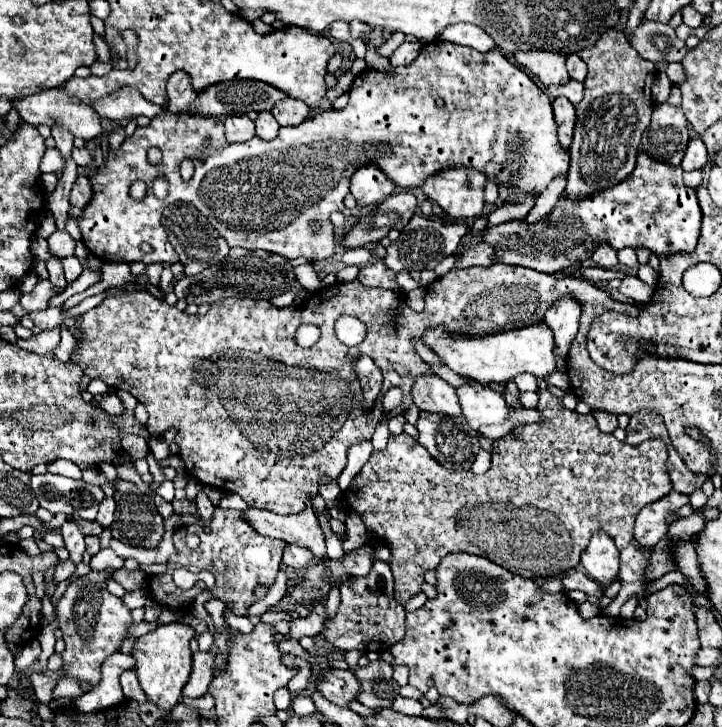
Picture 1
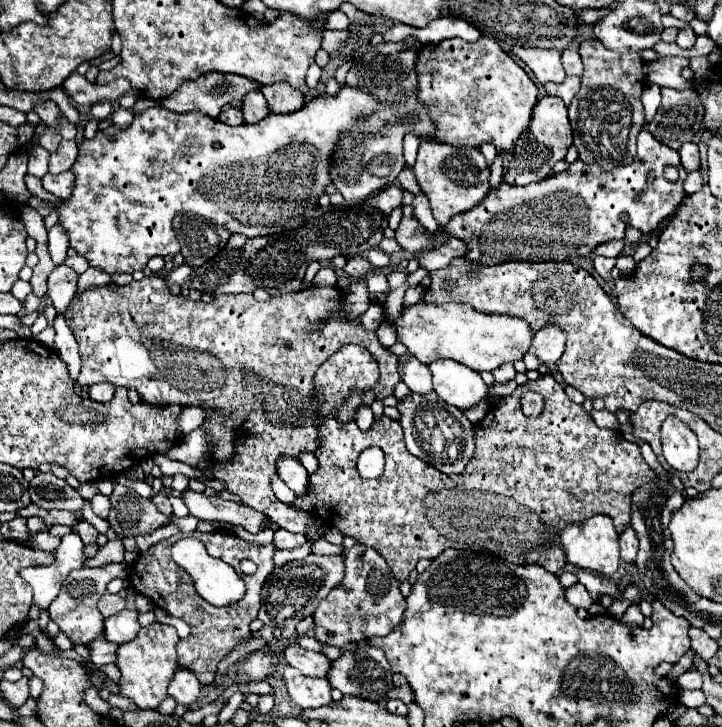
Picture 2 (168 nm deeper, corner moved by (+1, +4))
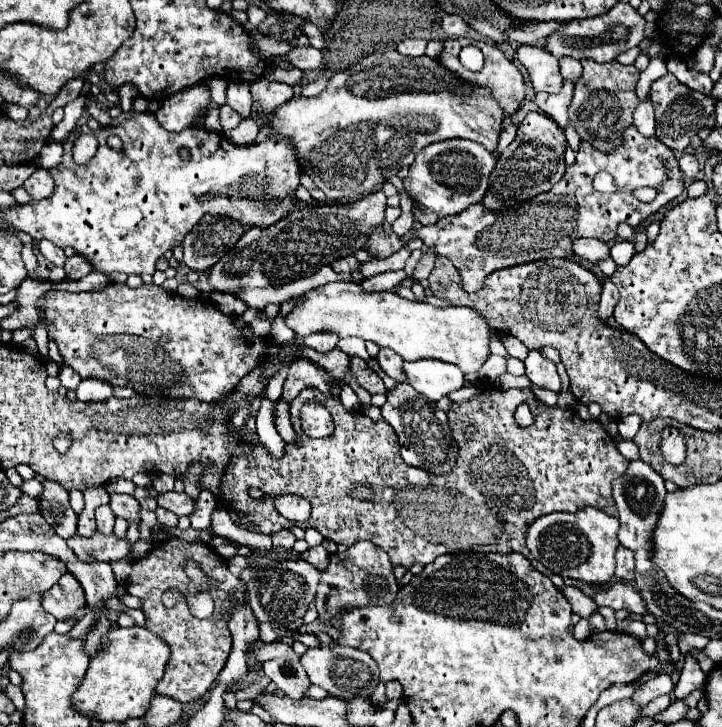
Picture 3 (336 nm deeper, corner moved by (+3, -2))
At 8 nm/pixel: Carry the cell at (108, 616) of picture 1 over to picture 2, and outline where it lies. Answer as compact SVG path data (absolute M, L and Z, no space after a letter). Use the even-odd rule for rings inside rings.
M107 563L103 567L85 567L85 569L79 569L79 571L73 571L67 575L67 579L63 581L61 593L49 607L49 615L73 643L89 643L103 635L105 619L103 619L101 611L97 609L97 601L105 593L107 583L117 577L127 577L125 563Z

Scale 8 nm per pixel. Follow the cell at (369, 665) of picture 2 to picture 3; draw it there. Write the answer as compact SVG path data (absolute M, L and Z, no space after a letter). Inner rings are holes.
M319 643L319 647L309 647L307 653L301 657L301 665L307 671L307 677L313 685L325 689L329 695L337 699L353 699L357 695L361 697L371 697L375 687L381 683L379 681L379 671L377 663L371 659L369 653L357 651L353 647L337 645L337 643Z

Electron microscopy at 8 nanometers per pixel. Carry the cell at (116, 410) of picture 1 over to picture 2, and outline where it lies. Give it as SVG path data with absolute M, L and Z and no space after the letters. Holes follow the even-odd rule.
M99 383L99 385L89 387L89 397L99 403L109 403L113 399L113 391L115 387L111 383Z

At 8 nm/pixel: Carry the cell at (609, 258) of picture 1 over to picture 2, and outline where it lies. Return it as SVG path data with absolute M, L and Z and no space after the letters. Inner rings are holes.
M597 255L595 259L593 259L593 265L595 265L595 271L603 277L603 279L609 279L611 275L611 269L615 267L615 259L607 259L607 257L603 257L603 255Z

